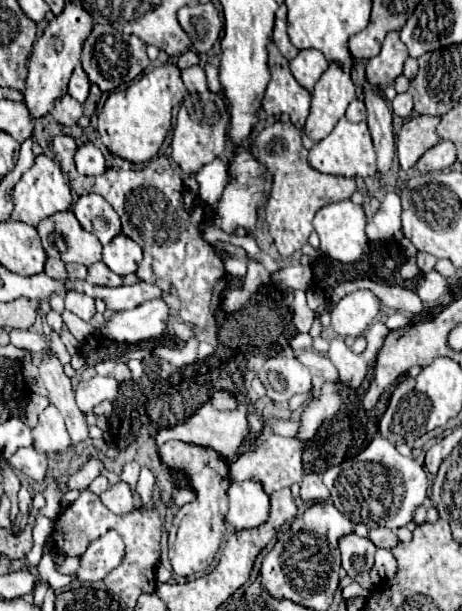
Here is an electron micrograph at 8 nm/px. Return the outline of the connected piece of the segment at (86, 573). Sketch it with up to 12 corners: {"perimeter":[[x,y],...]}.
{"perimeter":[[116,531],[92,541],[74,579],[102,581],[124,557]]}

